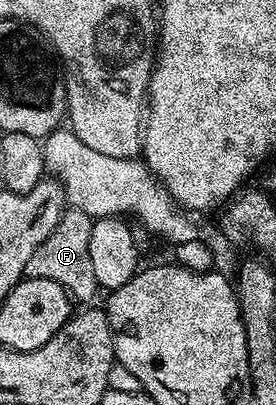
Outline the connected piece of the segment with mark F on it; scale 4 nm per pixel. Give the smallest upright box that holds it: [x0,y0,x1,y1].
[25,207,99,301]

